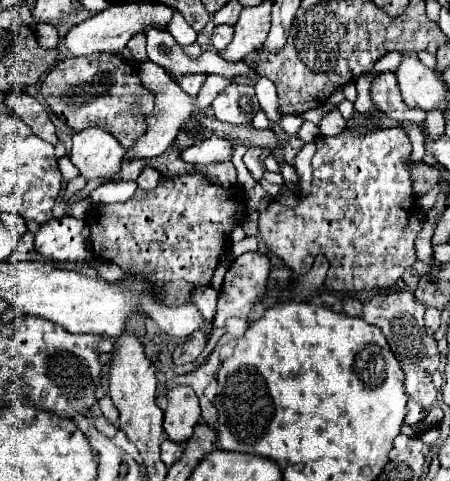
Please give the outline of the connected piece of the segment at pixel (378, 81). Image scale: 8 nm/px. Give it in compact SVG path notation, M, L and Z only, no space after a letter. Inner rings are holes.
M394 72L378 74L370 84L370 96L376 108L396 122L424 122L426 112L422 108L408 108L400 96Z

